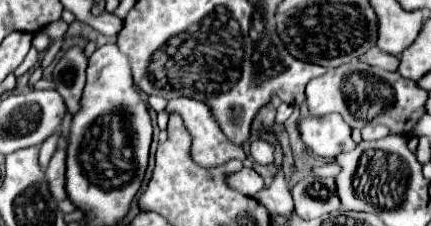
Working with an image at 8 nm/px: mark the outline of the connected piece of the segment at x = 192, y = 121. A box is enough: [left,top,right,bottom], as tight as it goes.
[165,97,246,167]

